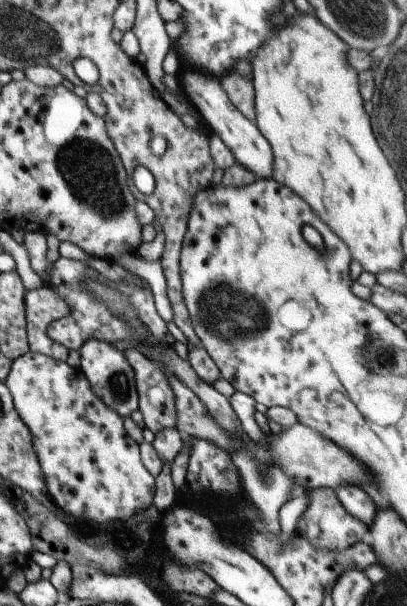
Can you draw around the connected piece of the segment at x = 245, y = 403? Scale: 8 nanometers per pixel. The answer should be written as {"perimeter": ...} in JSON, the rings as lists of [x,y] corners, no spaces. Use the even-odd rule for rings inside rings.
{"perimeter":[[[236,391],[228,400],[231,402],[231,407],[233,407],[241,427],[247,432],[251,440],[264,448],[269,447],[269,439],[265,437],[265,434],[255,421],[256,401],[251,397],[251,394],[247,395],[246,393]]]}

